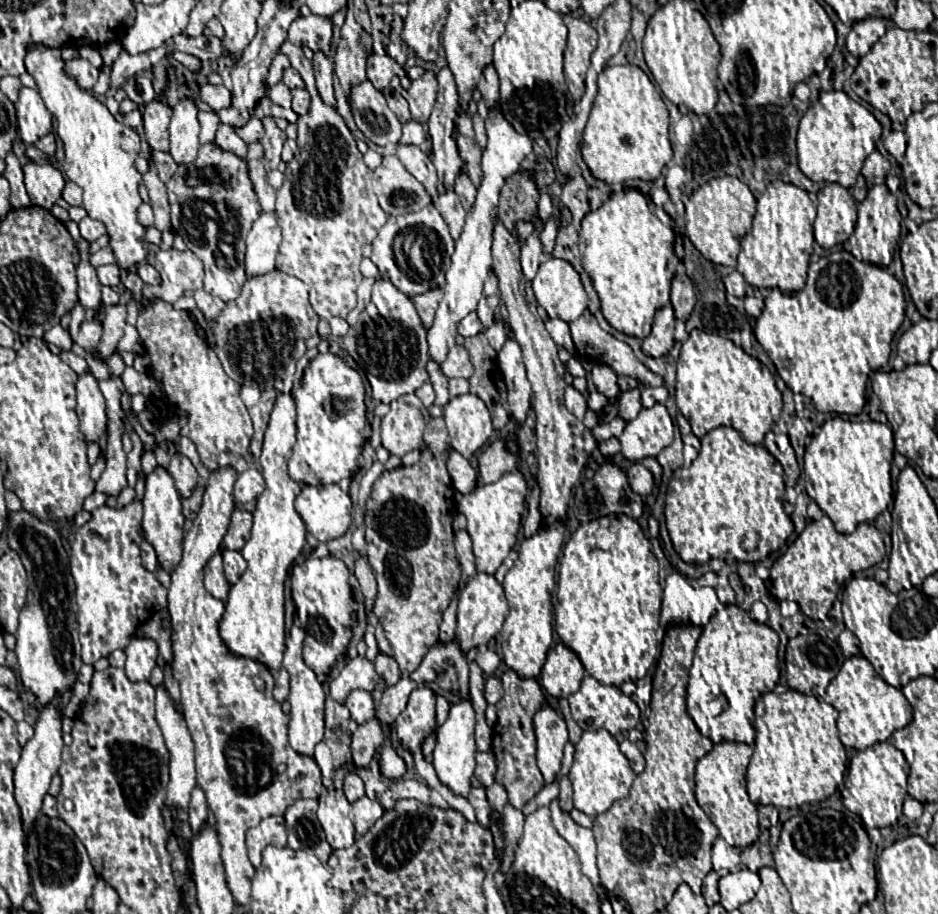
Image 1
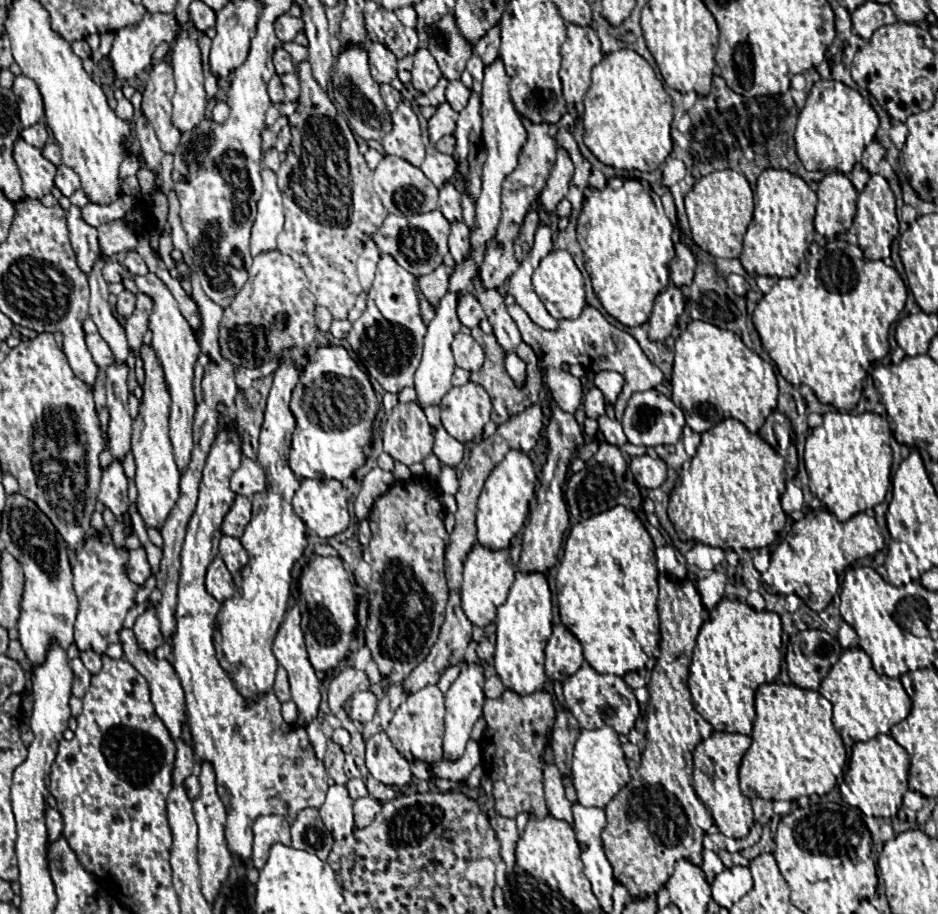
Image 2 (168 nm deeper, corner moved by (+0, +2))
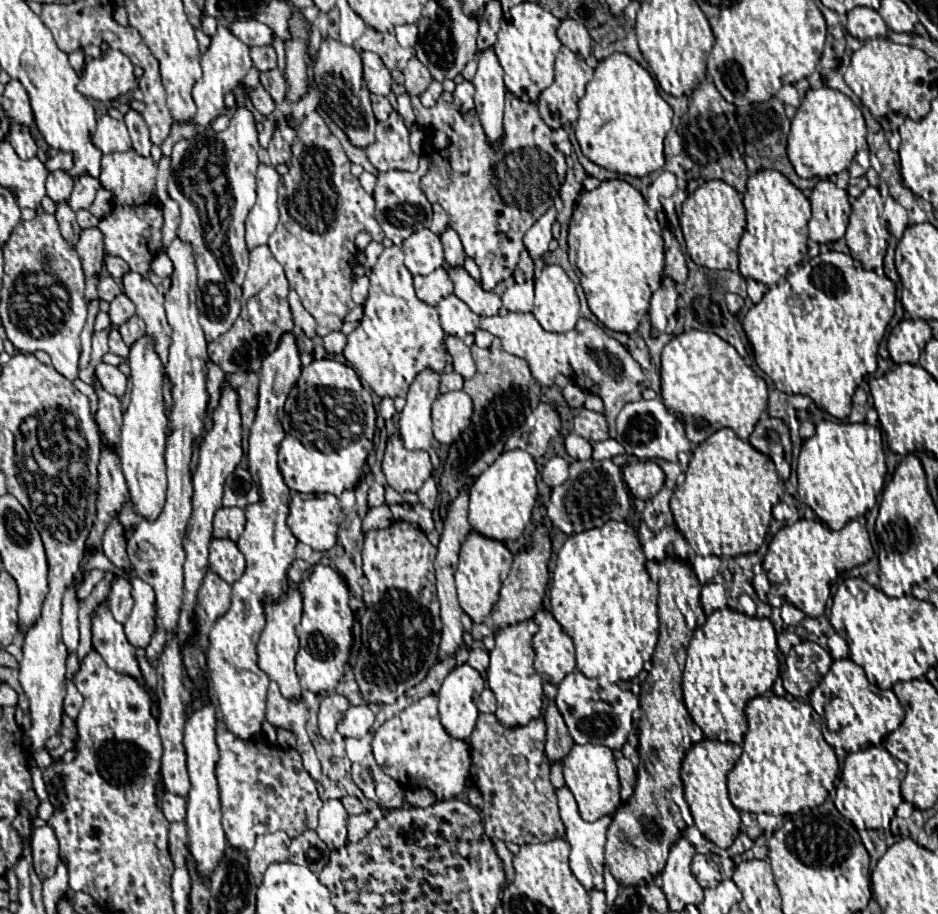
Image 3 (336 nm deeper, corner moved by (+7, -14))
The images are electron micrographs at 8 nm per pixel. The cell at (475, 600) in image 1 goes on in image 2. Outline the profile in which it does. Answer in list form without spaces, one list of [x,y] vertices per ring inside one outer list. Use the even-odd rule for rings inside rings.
[[[474,544],[464,560],[464,582],[462,582],[462,608],[468,620],[476,626],[486,626],[496,618],[496,610],[504,604],[508,590],[514,582],[514,564],[510,562],[510,550],[490,550],[482,544]]]

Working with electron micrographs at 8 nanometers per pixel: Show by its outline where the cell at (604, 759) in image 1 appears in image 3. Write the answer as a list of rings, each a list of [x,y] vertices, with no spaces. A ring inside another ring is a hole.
[[[575,744],[567,758],[563,760],[563,774],[565,774],[565,784],[573,792],[575,802],[579,806],[579,814],[587,822],[595,822],[601,816],[609,816],[617,810],[621,804],[619,796],[619,776],[617,776],[617,766],[613,752],[601,744]]]

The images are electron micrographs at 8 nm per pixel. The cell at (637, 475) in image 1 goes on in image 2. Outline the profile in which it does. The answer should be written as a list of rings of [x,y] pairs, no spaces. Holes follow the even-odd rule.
[[[648,454],[632,458],[630,470],[638,486],[644,488],[658,488],[666,480],[666,462],[662,458],[652,458]]]

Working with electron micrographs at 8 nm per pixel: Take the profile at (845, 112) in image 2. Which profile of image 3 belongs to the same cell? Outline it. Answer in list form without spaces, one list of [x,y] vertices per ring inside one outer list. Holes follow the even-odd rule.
[[[833,88],[809,90],[791,120],[791,132],[787,142],[787,156],[801,178],[831,180],[839,172],[847,170],[855,154],[867,148],[867,128],[859,106],[855,106],[845,94]]]

